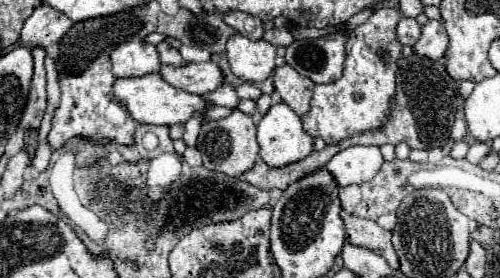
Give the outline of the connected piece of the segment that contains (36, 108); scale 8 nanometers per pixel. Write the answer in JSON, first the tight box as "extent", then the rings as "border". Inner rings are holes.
{"extent":[20,46,46,130],"border":[[[36,46],[36,48],[32,48],[32,56],[34,56],[34,80],[32,80],[28,104],[26,104],[20,126],[36,130],[40,126],[40,120],[42,120],[42,114],[46,108],[46,70],[44,70],[46,50]]]}

